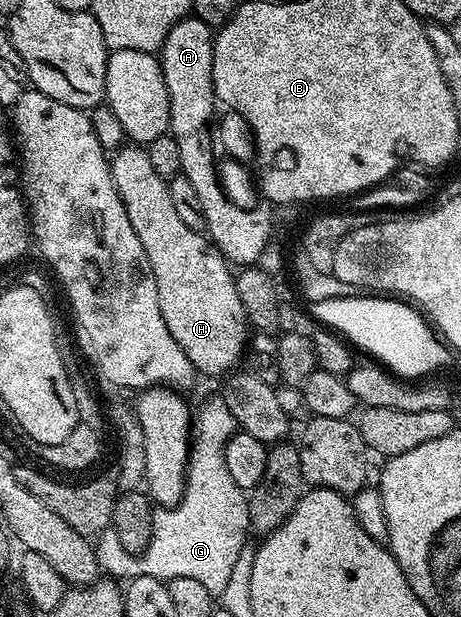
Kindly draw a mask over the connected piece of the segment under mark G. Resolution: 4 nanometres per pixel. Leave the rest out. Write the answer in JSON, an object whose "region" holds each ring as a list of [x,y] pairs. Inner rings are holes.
{"region":[[[215,394],[209,397],[200,408],[194,409],[191,456],[187,459],[187,485],[183,491],[183,497],[166,510],[156,511],[149,546],[138,555],[125,550],[125,546],[121,546],[121,538],[117,538],[114,530],[107,530],[98,537],[99,567],[108,577],[152,576],[164,582],[173,578],[194,578],[212,594],[225,590],[229,582],[229,574],[233,570],[233,565],[237,563],[237,554],[241,554],[241,546],[248,543],[251,527],[247,505],[248,493],[236,489],[233,478],[229,478],[229,470],[225,467],[225,446],[236,431],[237,425],[233,410],[229,410],[222,395]]]}

